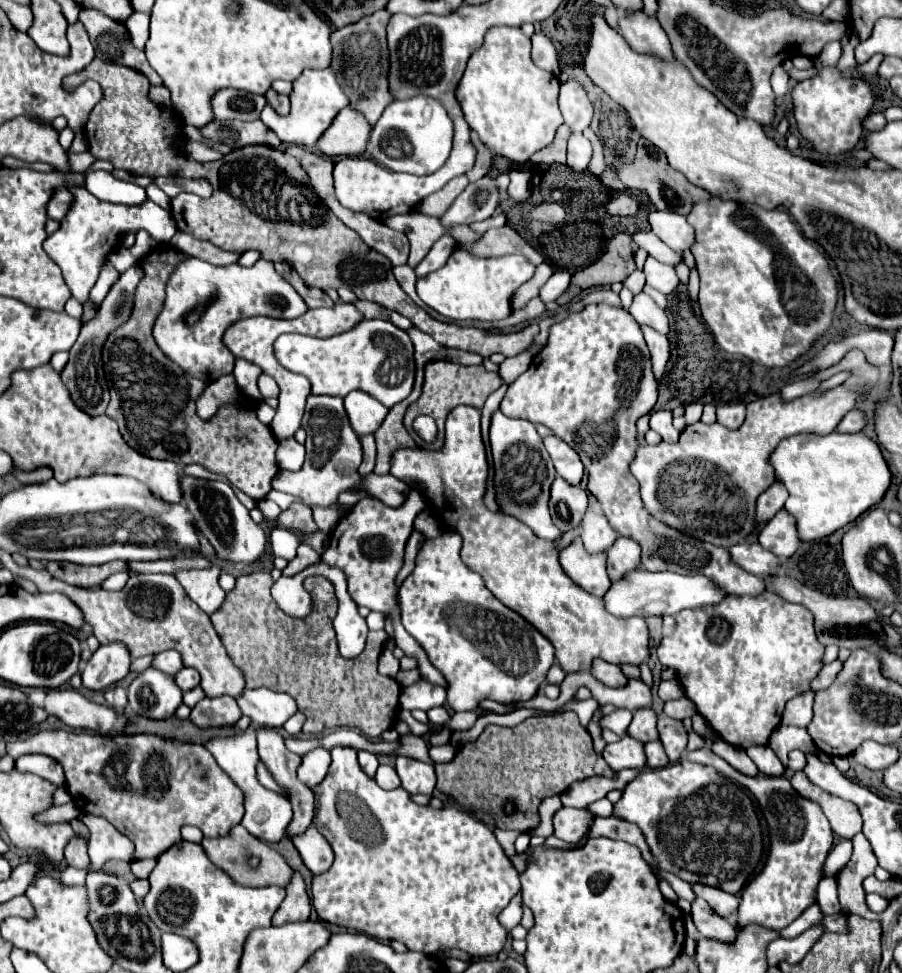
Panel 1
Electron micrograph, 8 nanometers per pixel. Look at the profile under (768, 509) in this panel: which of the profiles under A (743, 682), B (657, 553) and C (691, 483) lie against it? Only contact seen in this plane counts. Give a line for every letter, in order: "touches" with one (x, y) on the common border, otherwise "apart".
A: apart
B: apart
C: touches (755, 503)

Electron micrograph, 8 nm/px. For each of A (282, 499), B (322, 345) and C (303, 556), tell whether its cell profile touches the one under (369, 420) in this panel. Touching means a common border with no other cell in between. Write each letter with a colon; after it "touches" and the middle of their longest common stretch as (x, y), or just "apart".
A: apart
B: touches (368, 394)
C: apart

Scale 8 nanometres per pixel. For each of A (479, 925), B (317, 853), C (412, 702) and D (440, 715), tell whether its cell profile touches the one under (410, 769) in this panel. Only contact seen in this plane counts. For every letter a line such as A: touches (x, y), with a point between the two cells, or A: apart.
A: touches (405, 790)
B: apart
C: apart
D: apart

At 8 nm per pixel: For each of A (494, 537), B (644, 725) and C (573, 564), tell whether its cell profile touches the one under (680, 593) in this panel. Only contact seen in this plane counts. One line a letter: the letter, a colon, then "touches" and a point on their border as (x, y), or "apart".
A: touches (618, 616)
B: apart
C: touches (606, 590)

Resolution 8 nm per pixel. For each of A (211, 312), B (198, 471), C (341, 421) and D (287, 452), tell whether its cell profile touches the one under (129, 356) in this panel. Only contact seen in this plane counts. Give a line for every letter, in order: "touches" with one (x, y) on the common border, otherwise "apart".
A: touches (154, 322)
B: touches (207, 470)
C: touches (274, 479)
D: touches (275, 457)

